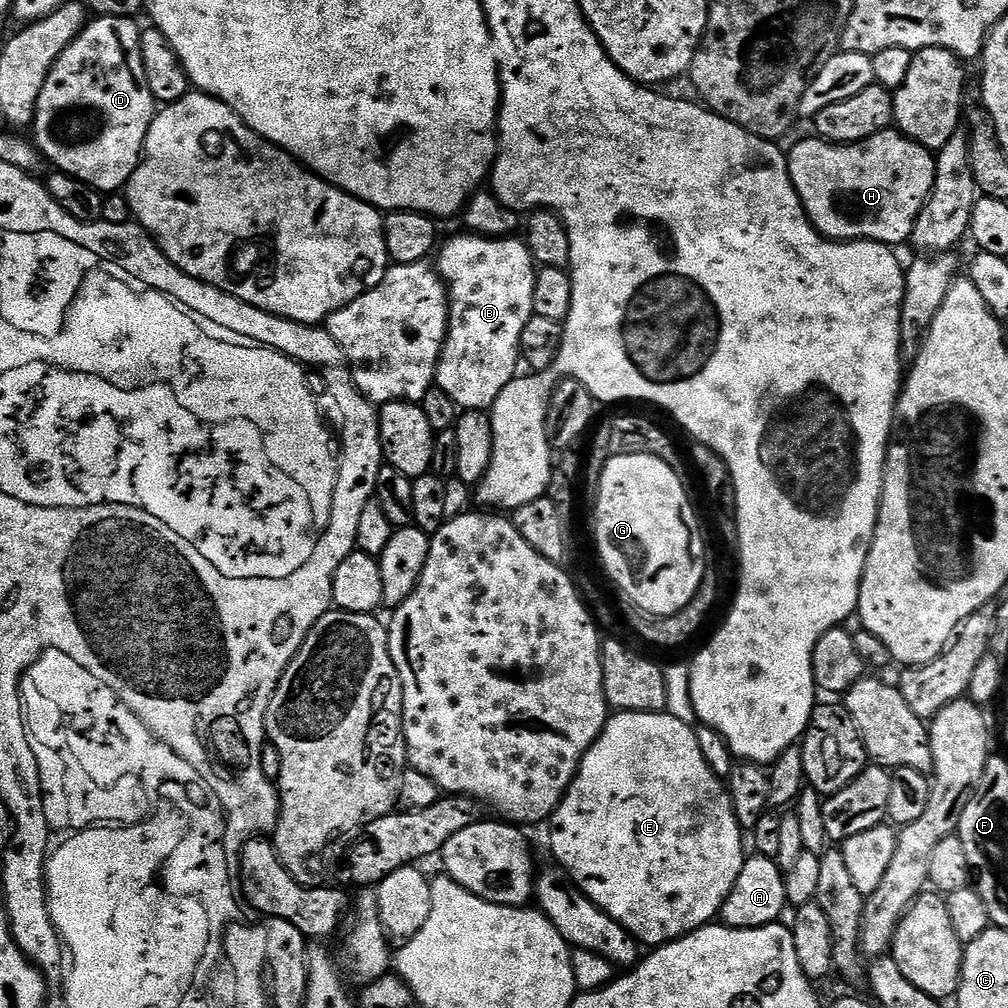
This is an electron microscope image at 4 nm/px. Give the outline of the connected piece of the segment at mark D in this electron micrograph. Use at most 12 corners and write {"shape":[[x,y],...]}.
{"shape":[[96,16],[54,62],[30,125],[101,194],[140,165],[158,105],[141,25]]}

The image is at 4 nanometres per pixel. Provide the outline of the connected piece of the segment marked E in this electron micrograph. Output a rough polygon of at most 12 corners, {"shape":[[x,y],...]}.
{"shape":[[616,712],[555,863],[644,946],[719,917],[745,833],[696,728]]}

